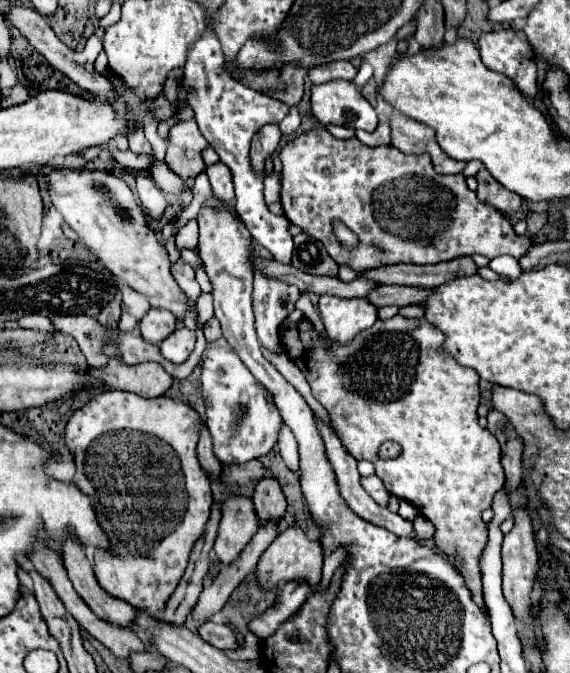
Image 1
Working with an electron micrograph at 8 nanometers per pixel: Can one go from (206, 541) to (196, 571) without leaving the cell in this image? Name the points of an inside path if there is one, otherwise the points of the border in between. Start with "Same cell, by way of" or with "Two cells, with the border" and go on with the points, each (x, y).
Same cell, by way of (197, 570)

